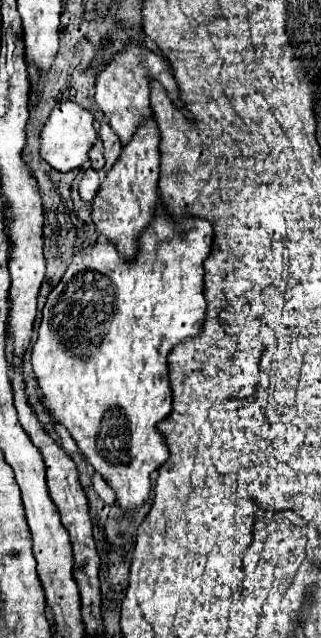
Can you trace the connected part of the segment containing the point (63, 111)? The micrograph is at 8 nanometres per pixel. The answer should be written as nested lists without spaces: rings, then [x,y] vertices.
[[[60,102],[54,106],[50,118],[42,128],[40,154],[54,170],[68,172],[80,168],[88,160],[88,152],[96,144],[96,140],[98,140],[98,132],[94,128],[94,116],[86,108],[74,102]]]

